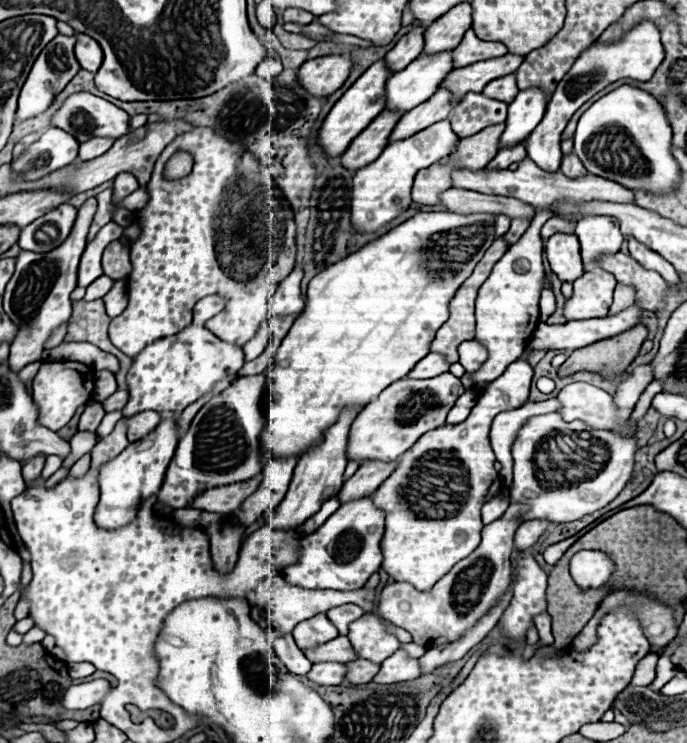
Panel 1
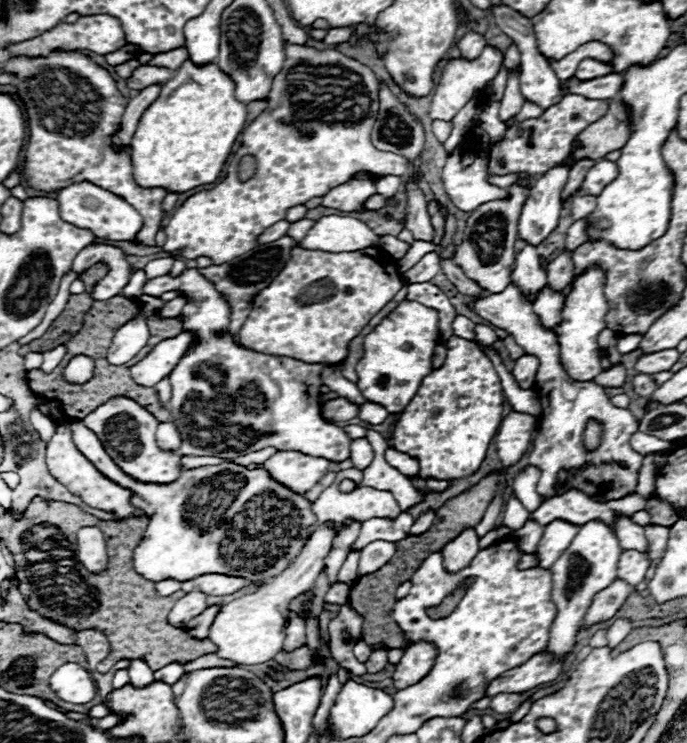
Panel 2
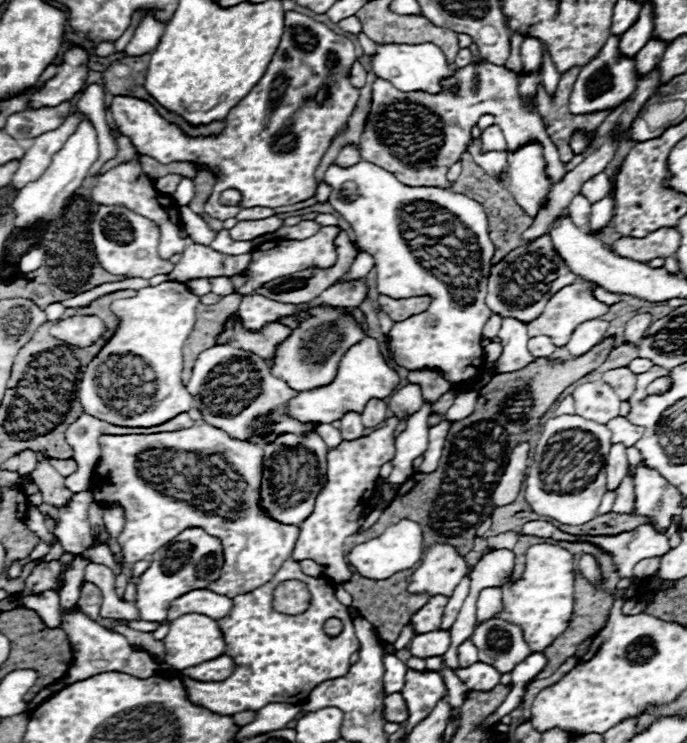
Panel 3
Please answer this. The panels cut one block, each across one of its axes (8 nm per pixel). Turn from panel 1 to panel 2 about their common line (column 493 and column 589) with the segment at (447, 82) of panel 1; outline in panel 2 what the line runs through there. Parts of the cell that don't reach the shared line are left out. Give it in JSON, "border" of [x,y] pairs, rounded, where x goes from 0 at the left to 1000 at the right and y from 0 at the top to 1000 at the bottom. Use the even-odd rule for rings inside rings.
{"border":[[[853,78],[841,86],[841,94],[838,94],[838,105],[841,108],[865,108],[865,105],[876,105],[882,100],[888,100],[891,92],[882,86],[882,83],[870,83],[870,81],[862,81],[862,78]]]}

